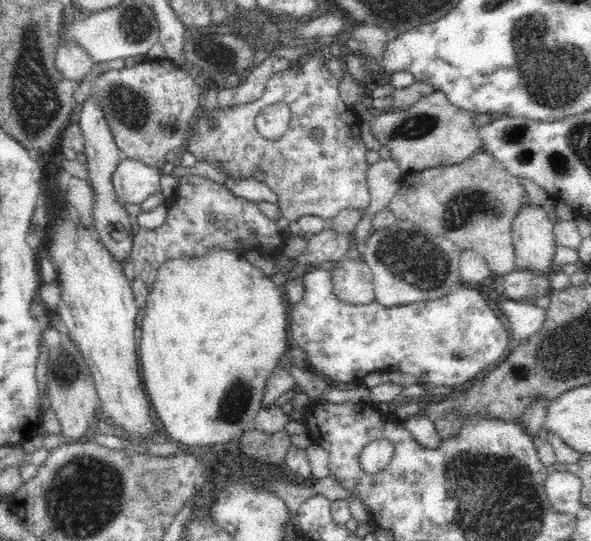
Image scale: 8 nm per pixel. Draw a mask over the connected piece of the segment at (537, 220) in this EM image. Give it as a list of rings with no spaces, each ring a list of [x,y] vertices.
[[[525,202],[512,220],[515,270],[549,275],[556,248],[553,229],[554,223],[545,209]]]

